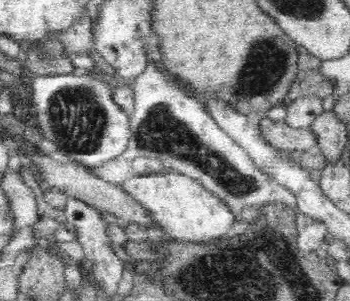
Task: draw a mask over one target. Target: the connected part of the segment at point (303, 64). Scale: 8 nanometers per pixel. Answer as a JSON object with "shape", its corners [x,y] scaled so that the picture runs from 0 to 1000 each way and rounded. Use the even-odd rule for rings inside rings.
{"shape":[[[849,150],[851,166],[851,239],[826,309],[806,332],[806,349],[820,346],[843,326],[877,312],[911,316],[929,329],[954,306],[954,266],[934,262],[917,246],[917,209],[923,199],[894,186],[871,156]]]}

